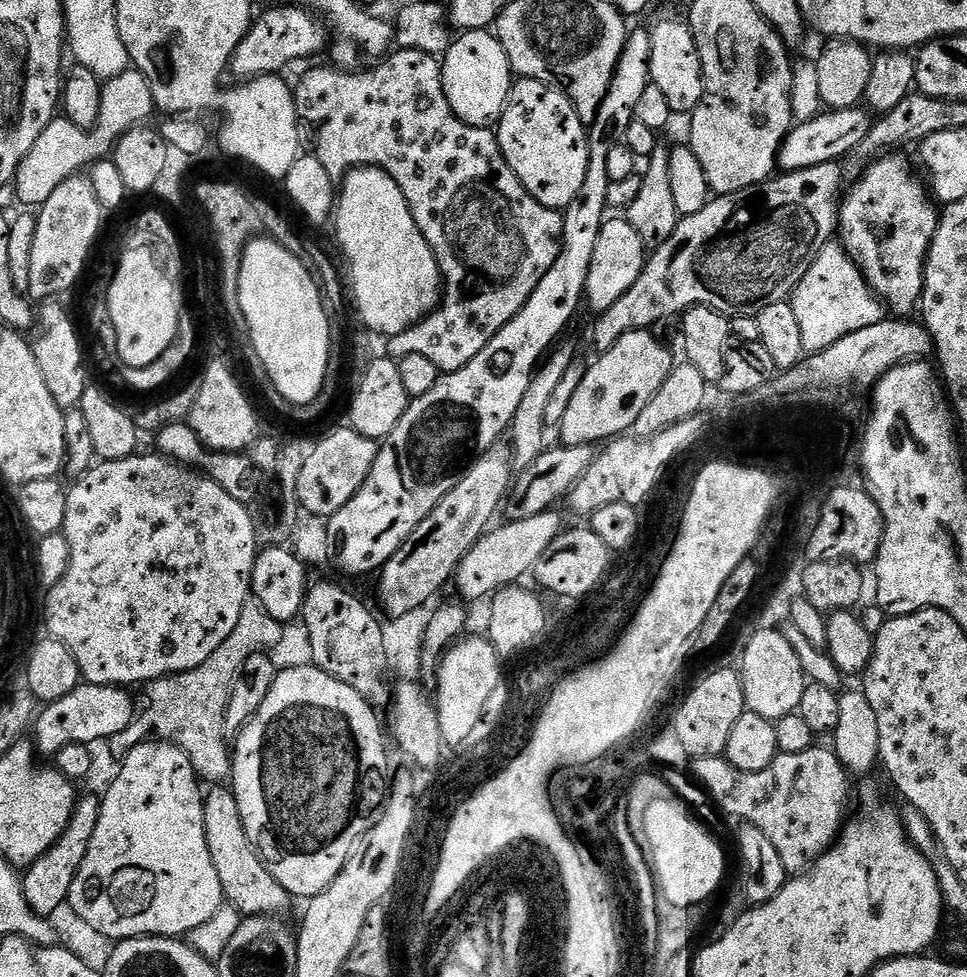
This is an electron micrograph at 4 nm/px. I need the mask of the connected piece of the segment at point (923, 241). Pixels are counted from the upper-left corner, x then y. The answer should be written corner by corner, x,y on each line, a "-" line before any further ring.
885,154
869,163
868,168
860,176
860,181
856,185
847,189
846,195
840,202
840,226
838,229
839,243
844,245
844,248
848,251
850,259
856,262
856,265
860,267
860,273
864,276
865,282
868,287
880,297
881,301
886,305
887,311
896,318
908,318
919,309
920,296
924,293
924,263
928,257
928,251
932,245
932,239
936,233
936,227
940,221
940,212
938,211
937,201
934,199
929,185
925,183
923,179
920,180
916,177
916,172
912,169
912,164
906,157
900,156
904,154

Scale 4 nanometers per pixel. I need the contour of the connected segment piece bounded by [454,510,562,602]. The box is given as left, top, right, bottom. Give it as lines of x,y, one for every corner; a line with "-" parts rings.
549,510
534,514
534,518
508,520
504,524
497,523
485,532
484,537
469,550
466,558
462,558
456,568
454,585
460,591
459,599
469,602
468,600
480,600
483,596
488,598
502,588
523,581
520,579
535,569
538,558
542,558
542,554
546,552
546,546
550,546
550,542
560,536
562,525
558,513
559,511

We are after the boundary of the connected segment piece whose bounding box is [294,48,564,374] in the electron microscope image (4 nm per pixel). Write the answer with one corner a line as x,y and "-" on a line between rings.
401,48
389,51
388,55
372,68
345,70
335,66
327,67
312,68
309,72
301,74
300,81
295,81
296,122
300,125
301,137
308,139
309,136
316,143
314,154
318,158
318,162
322,162
322,166
326,166
326,174
330,174
332,180
343,181
353,168
380,168
386,174
390,174
390,178
394,178
394,182
398,182
398,190
402,190
402,194
410,206
410,214
414,214
414,222
418,226
418,230
422,230
428,245
432,247
432,253
436,255
436,261
440,267
442,281
440,307
435,308
423,320
419,320
413,328
408,328
406,331
391,337
387,341
387,355
399,362
402,358
406,358
406,354
422,354
428,361
434,362
434,366
438,366
441,374
460,372
462,366
471,362
490,343
494,334
498,334
498,330
502,330
502,326
509,324
514,318
514,314
518,314
518,310
522,310
522,306
526,306
526,302
530,298
530,294
534,294
538,282
542,282
542,278
546,278
546,270
550,270
550,266
554,266
554,262
558,262
560,244
564,240
564,217
557,209
542,206
529,194
526,186
522,186
518,174
514,174
514,170
510,170
492,128
470,126
457,118
444,93
442,64
437,57
426,54
422,50

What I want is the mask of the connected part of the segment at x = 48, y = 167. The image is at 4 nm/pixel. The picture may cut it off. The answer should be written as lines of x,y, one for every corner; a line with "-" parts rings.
129,70
118,74
118,78
110,78
102,87
102,110
95,126
79,128
67,118
57,118
46,126
46,130
42,130
42,134
38,134
38,142
30,146
30,154
22,158
14,177
17,198
24,204
44,204
66,178
77,175
98,160
111,157
116,141
132,128
151,121
148,119
156,111
148,80
142,73

